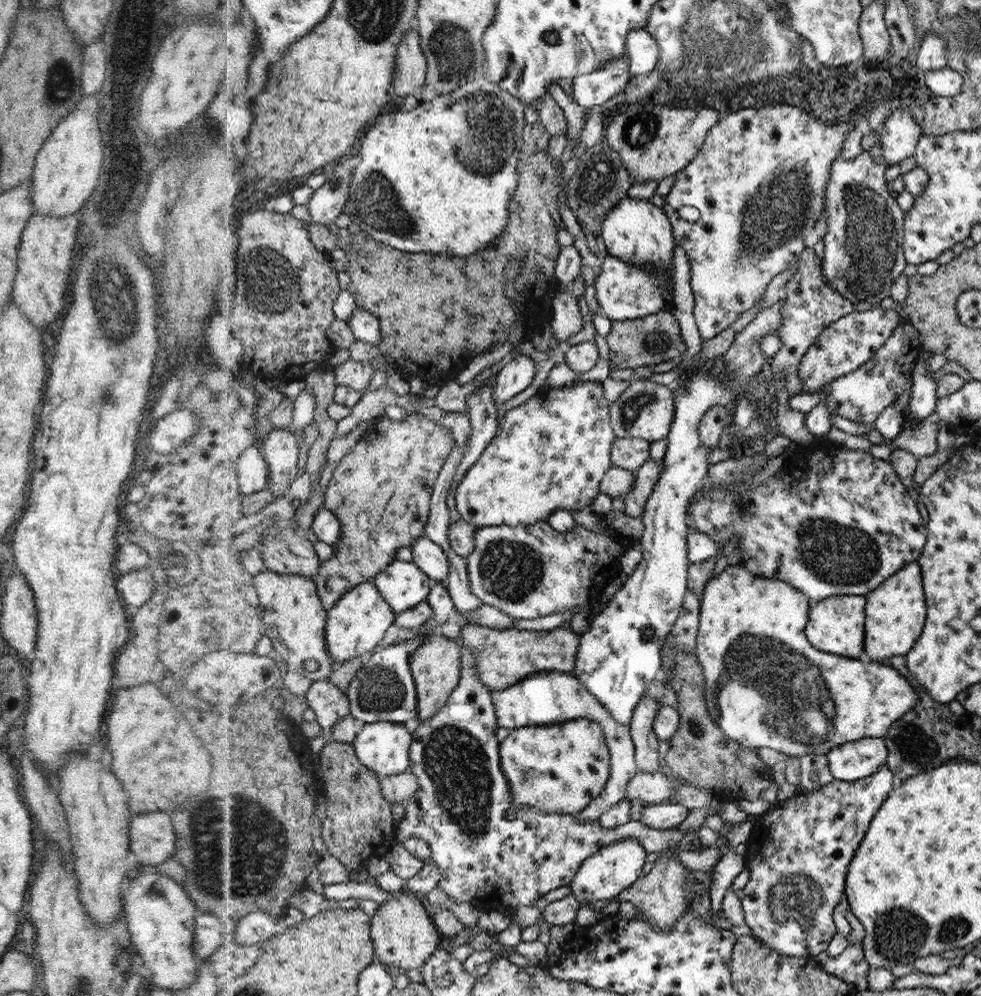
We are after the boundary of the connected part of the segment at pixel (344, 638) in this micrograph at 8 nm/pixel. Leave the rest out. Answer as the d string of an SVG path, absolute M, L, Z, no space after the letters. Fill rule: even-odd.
M373 581L363 582L360 586L345 594L337 606L329 611L328 639L329 651L339 667L352 658L365 657L380 646L386 638L386 632L397 622L397 612L392 609L381 589Z

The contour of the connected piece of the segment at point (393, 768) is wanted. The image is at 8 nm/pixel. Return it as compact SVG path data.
M367 723L354 744L360 760L382 777L413 768L414 734L404 723Z

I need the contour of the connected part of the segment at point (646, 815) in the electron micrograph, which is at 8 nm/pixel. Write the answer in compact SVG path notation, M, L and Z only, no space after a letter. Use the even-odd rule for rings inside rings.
M665 802L646 806L640 821L650 828L663 831L676 828L682 821L687 820L688 814L689 809L686 806Z

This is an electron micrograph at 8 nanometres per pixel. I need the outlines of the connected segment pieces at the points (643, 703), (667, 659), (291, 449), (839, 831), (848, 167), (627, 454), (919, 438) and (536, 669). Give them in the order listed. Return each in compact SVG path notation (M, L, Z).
M642 698L636 706L629 724L631 740L636 749L637 772L660 771L658 737L654 735L652 728L656 714L664 706L661 702L651 698Z
M664 638L661 652L663 655L661 672L674 669L670 688L678 695L678 707L675 710L680 713L678 730L667 741L670 743L670 748L664 756L665 762L675 774L695 787L726 790L727 793L731 794L731 797L740 800L744 798L744 800L749 802L759 800L760 792L766 790L774 781L772 779L772 768L763 761L758 761L754 748L745 748L728 736L724 736L724 732L712 722L712 718L708 716L706 702L704 702L704 678L702 678L702 670L700 670L700 666L698 666L694 655L681 653L674 645L666 643L666 638Z
M277 428L262 444L270 465L269 490L278 497L287 496L300 474L301 446L295 432Z
M882 766L881 770L876 771L872 776L855 782L846 782L843 780L834 779L830 784L824 785L814 790L801 790L799 794L788 798L787 800L776 801L768 810L760 815L757 821L753 821L753 830L751 837L747 840L747 851L745 854L745 861L747 868L750 871L750 878L748 883L743 887L744 897L741 899L741 905L744 911L744 922L748 928L748 933L755 937L762 947L776 951L780 955L804 957L807 955L817 956L819 953L828 949L828 944L832 940L832 936L836 934L836 926L834 926L834 908L838 906L842 892L844 892L844 878L848 872L848 864L852 862L854 853L860 843L864 842L863 838L865 832L869 829L870 823L880 811L881 806L889 798L889 792L896 786L893 784L895 776L892 769Z
M862 151L855 160L838 158L830 171L825 193L824 218L828 230L824 236L825 280L846 300L876 306L890 296L890 288L906 268L902 254L902 216L904 212L888 194L884 184L884 160L874 162L870 151Z
M621 438L616 440L612 446L612 457L614 467L628 471L637 471L647 460L648 440Z
M934 410L916 429L902 430L889 445L872 445L868 452L876 458L888 457L895 448L898 448L907 450L918 458L932 456L938 450L936 434L943 424L938 411Z
M464 624L464 644L473 648L477 677L492 692L506 690L534 673L557 671L572 673L576 670L576 654L580 646L580 635L573 630L557 627L552 630L533 631L512 628L492 628Z

